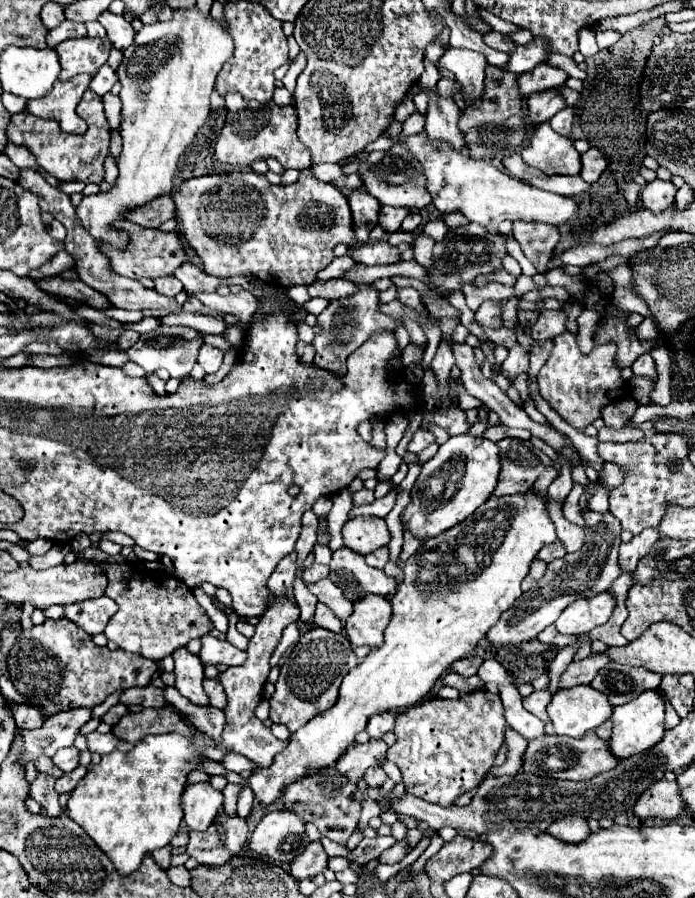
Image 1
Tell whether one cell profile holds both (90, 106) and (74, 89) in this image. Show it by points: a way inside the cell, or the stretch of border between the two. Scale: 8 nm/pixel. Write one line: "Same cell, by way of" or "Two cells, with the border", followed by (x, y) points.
Two cells, with the border (26, 110), (43, 119), (57, 121), (64, 132), (85, 134), (88, 129), (86, 121), (78, 116), (76, 110), (82, 101), (83, 95), (88, 90)

